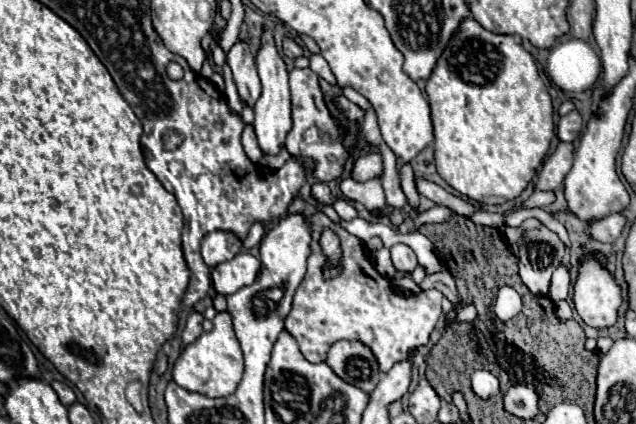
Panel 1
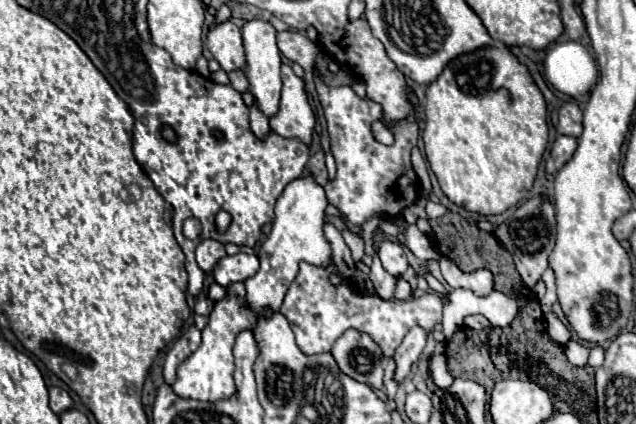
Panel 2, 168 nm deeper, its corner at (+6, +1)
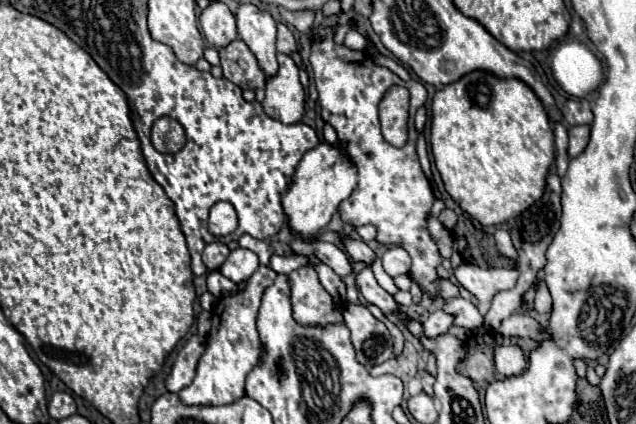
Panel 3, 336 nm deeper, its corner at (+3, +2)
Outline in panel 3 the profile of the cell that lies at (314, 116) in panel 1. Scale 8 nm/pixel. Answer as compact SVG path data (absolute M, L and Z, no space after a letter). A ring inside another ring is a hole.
M277 53L277 61L277 75L267 79L263 109L269 117L277 121L299 123L305 103L303 85L299 83L299 69L295 61L285 53Z

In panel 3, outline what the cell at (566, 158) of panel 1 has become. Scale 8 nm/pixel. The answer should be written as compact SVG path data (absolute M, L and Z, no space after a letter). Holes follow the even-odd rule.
M589 125L569 127L569 131L567 131L569 133L569 157L577 157L587 147L589 131L591 131Z

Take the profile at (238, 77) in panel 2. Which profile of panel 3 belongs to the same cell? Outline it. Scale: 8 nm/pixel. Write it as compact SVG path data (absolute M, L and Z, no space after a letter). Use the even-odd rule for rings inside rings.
M235 39L223 49L219 49L219 57L223 77L235 83L237 87L251 91L265 87L265 73L259 67L251 49L241 39Z

